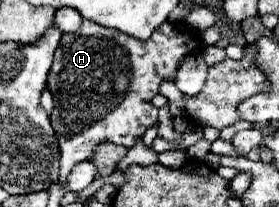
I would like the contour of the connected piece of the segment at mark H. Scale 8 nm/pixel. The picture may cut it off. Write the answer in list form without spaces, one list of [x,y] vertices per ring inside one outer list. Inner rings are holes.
[[[84,20],[76,34],[64,34],[48,74],[48,88],[54,96],[50,120],[60,144],[60,176],[56,184],[66,186],[74,166],[90,160],[98,144],[112,142],[130,148],[148,126],[156,124],[158,108],[150,100],[158,94],[160,80],[174,78],[178,64],[200,48],[200,34],[172,22],[164,22],[144,42],[112,28],[96,26],[90,20]]]

